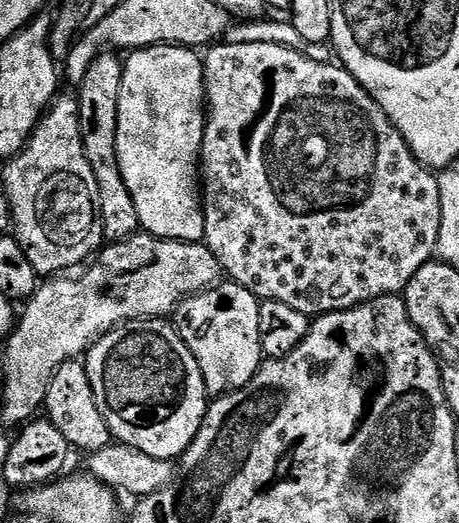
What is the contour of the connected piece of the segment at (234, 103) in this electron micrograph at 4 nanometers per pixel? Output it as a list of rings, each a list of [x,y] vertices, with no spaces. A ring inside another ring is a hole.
[[[272,42],[215,43],[205,49],[202,70],[206,79],[204,104],[208,109],[200,157],[200,180],[204,185],[204,243],[212,254],[216,254],[223,273],[233,283],[252,290],[259,301],[284,302],[284,306],[292,306],[292,310],[300,310],[300,314],[311,318],[323,316],[325,312],[354,308],[380,296],[405,293],[412,274],[432,259],[438,246],[442,217],[440,186],[437,175],[412,154],[396,126],[392,126],[388,114],[380,110],[377,102],[362,89],[358,79],[345,66],[316,62],[288,46]]]

